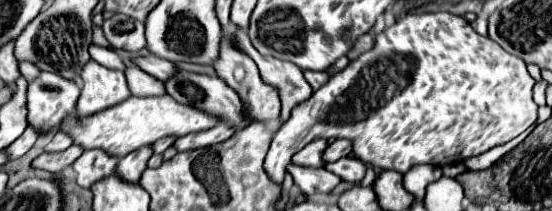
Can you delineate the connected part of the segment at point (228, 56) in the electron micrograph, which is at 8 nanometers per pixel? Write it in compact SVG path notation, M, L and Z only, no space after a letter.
M222 29L220 55L214 61L214 69L216 69L216 75L220 79L224 79L232 89L236 89L238 95L244 99L244 103L248 103L248 113L252 115L252 119L256 119L256 121L268 121L268 119L278 119L280 117L280 97L278 97L276 87L264 83L262 77L260 77L260 71L258 71L256 63L252 61L252 57L236 47L232 29Z

